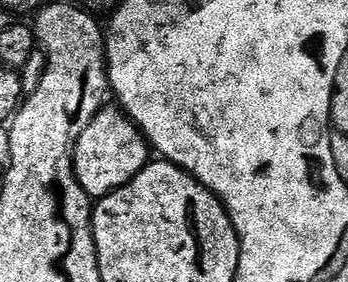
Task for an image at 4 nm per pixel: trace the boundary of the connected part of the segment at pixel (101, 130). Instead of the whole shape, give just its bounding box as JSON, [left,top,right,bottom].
[74,106,152,198]

